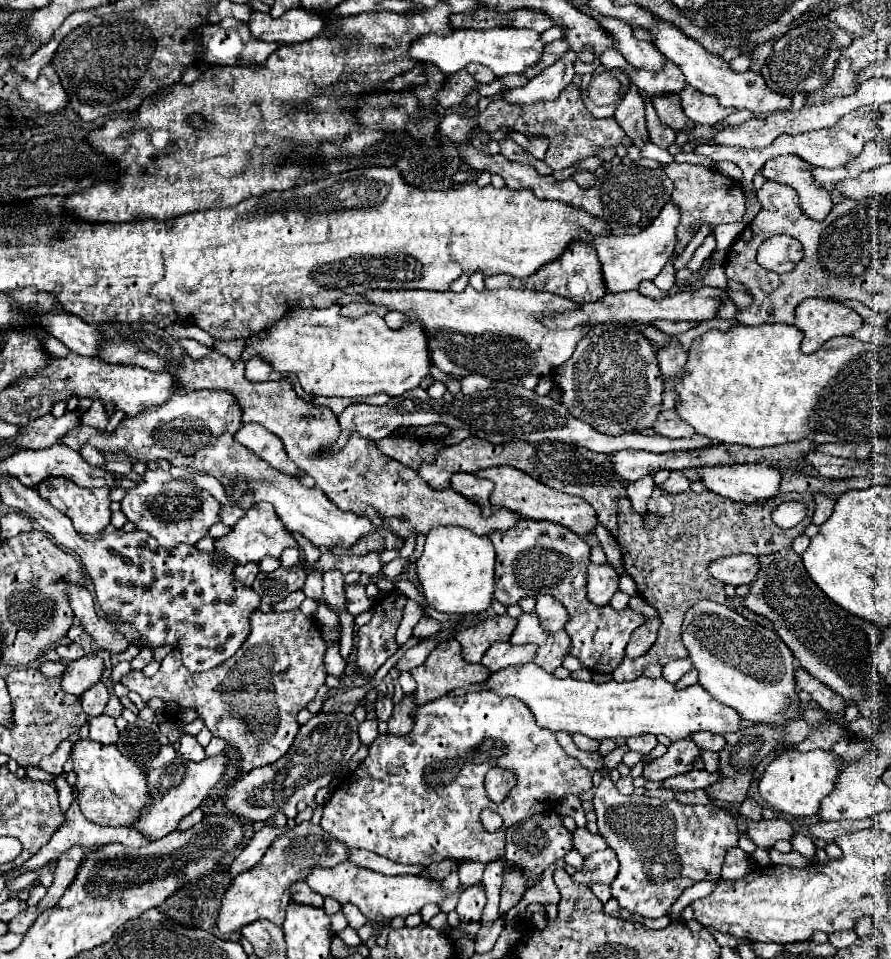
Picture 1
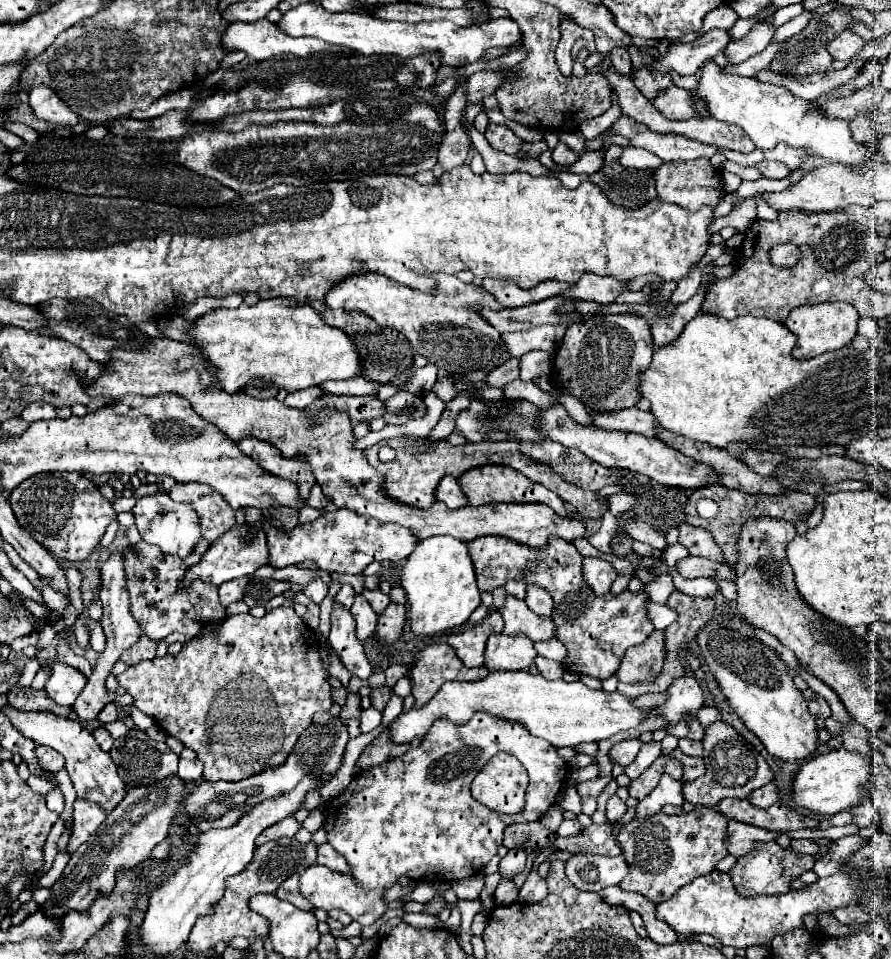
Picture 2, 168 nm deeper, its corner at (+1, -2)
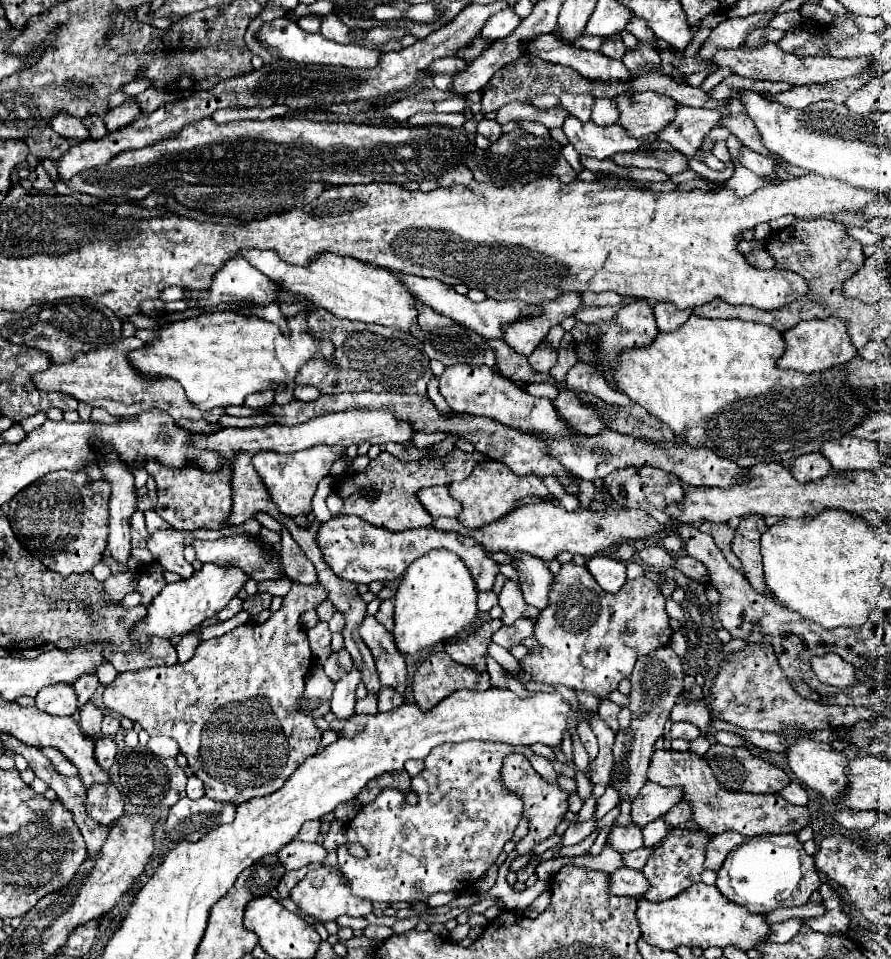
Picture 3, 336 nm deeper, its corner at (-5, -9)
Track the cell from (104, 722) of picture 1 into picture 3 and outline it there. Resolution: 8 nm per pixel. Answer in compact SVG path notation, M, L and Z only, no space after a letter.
M101 737L95 741L95 761L101 769L109 769L115 761L117 755L117 745L111 737Z

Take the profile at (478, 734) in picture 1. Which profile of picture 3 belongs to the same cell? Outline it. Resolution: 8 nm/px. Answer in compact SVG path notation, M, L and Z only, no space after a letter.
M463 741L459 745L441 745L439 749L433 749L425 759L425 769L413 777L411 789L417 793L419 803L407 805L403 799L403 793L395 793L395 789L383 789L379 793L379 799L375 803L365 805L353 821L347 823L347 839L357 841L367 849L367 859L355 859L349 855L347 845L341 845L337 849L339 857L339 871L347 877L351 891L369 901L383 901L383 903L395 903L395 901L423 901L433 893L439 891L463 891L463 883L475 883L485 875L485 871L497 861L497 857L503 851L503 845L513 837L513 831L521 819L523 813L509 813L511 793L501 783L501 767L507 753L519 751L523 753L533 769L547 781L557 783L557 773L553 765L529 751L527 747L511 747L503 743L491 743L491 741Z

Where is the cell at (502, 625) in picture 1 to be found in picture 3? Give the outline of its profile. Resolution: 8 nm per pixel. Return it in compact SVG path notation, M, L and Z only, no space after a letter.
M491 619L483 623L473 635L469 635L465 641L449 643L445 651L459 663L475 669L475 671L487 671L485 665L485 653L491 643L491 635L501 627L501 619Z

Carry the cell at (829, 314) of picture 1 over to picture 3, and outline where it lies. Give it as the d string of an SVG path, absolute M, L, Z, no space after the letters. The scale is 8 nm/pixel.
M835 317L827 319L813 319L803 321L783 333L785 339L785 353L777 359L779 369L793 369L799 373L815 373L829 369L831 365L841 365L851 361L857 355L857 349L851 345L851 339L847 337L847 325Z

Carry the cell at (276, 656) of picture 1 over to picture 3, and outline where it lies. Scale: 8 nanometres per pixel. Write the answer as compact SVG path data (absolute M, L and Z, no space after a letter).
M291 583L289 593L283 597L281 609L275 611L261 625L239 625L223 637L203 641L195 655L183 665L149 667L119 677L105 689L103 705L115 715L139 723L151 737L165 735L177 741L181 753L187 757L193 775L205 785L205 795L213 801L239 805L253 797L271 795L283 787L285 779L311 755L319 751L321 731L315 727L313 717L299 711L299 693L303 693L303 677L311 665L311 649L307 631L301 627L299 617L309 609L317 609L327 599L321 583L303 585Z

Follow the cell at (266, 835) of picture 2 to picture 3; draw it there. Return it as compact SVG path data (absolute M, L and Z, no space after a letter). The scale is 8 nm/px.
M309 821L307 825L303 825L303 829L299 831L299 839L301 841L317 841L317 835L319 835L319 829L321 829L321 823L323 821Z

